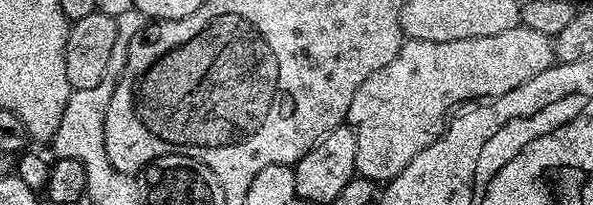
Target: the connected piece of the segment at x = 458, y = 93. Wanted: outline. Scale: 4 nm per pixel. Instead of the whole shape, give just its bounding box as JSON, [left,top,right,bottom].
[347,25,554,184]

